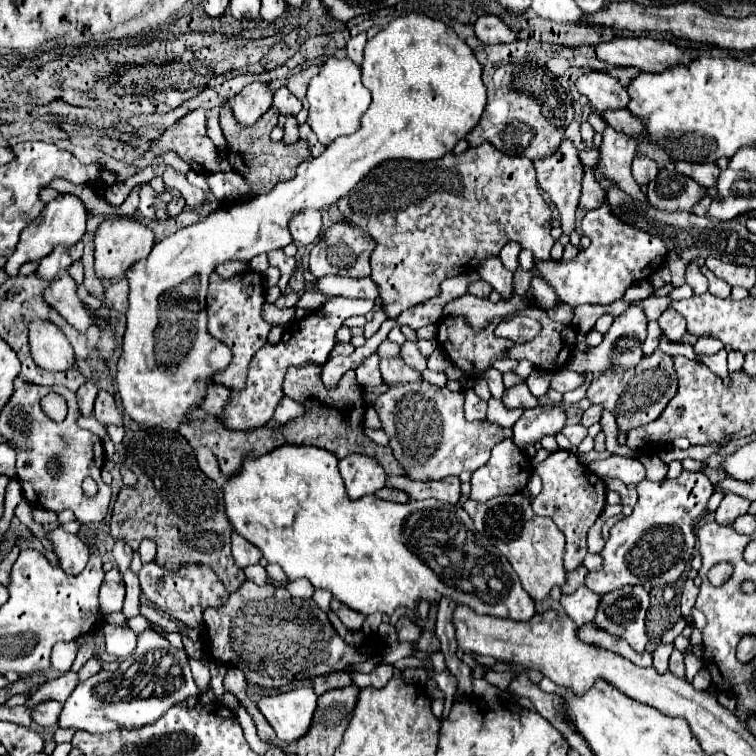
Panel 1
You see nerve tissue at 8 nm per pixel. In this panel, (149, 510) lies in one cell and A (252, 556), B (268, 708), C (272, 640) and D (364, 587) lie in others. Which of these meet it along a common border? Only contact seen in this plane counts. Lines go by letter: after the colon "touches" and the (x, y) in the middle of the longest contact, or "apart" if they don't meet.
A: touches (232, 555)
B: apart
C: touches (238, 587)
D: touches (224, 510)

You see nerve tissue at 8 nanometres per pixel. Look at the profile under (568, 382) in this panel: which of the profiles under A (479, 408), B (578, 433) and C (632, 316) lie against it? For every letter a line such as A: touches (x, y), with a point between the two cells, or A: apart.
A: apart
B: apart
C: touches (573, 370)

